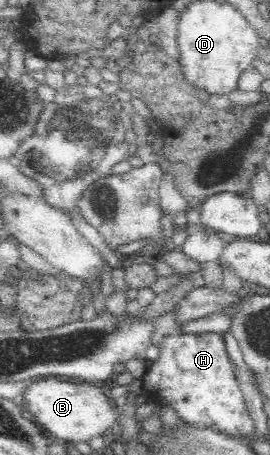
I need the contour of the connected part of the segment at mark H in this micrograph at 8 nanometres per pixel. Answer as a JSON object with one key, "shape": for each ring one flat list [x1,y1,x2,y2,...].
{"shape":[[179,333,165,338,159,347,158,357,151,362,141,377,145,399,158,402,161,406,170,404,177,411,180,420,187,424,211,427,239,438,254,434,253,419,249,417,242,387,238,383,238,368,230,359,223,333]]}

